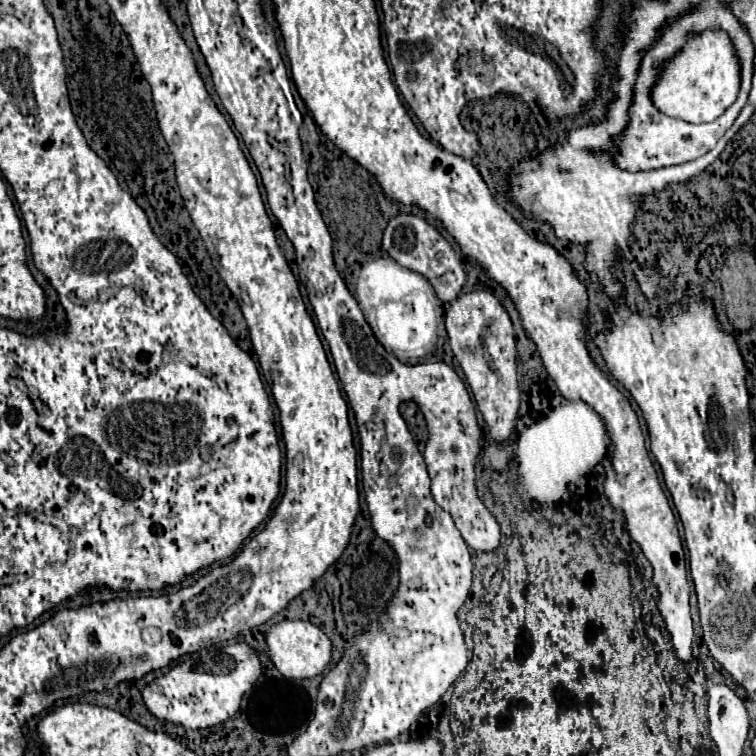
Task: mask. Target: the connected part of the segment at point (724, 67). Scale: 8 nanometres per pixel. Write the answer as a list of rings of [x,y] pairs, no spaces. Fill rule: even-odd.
[[[706,29],[698,35],[690,35],[686,45],[664,63],[650,95],[654,105],[670,117],[688,123],[710,123],[736,101],[740,91],[740,69],[742,65],[730,35],[726,31]]]

